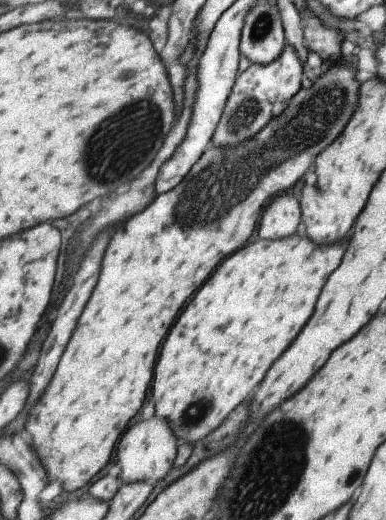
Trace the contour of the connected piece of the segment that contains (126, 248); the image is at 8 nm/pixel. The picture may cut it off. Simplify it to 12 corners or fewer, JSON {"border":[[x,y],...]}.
{"border":[[328,66],[111,234],[25,432],[85,486],[185,300],[341,132]]}

